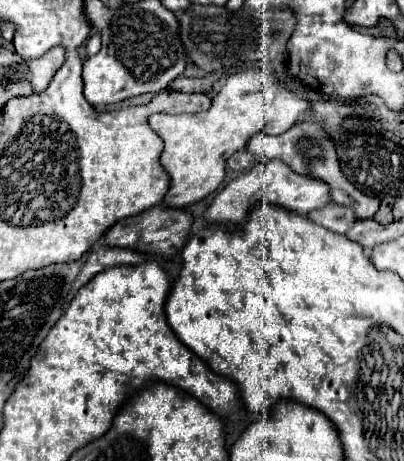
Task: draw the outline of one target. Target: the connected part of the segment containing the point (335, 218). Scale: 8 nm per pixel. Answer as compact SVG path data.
M326 204L324 208L310 212L308 220L314 220L316 224L320 224L332 232L338 232L338 234L344 234L346 230L350 230L356 224L354 210L338 206L338 204Z

